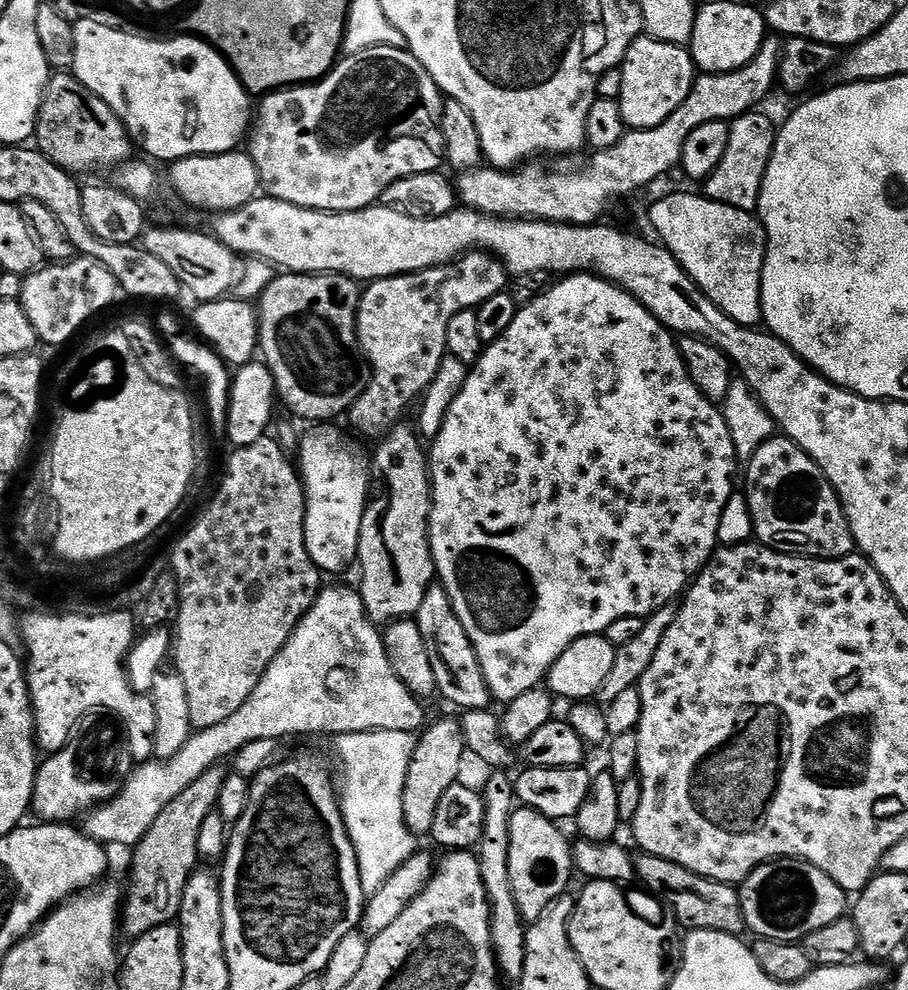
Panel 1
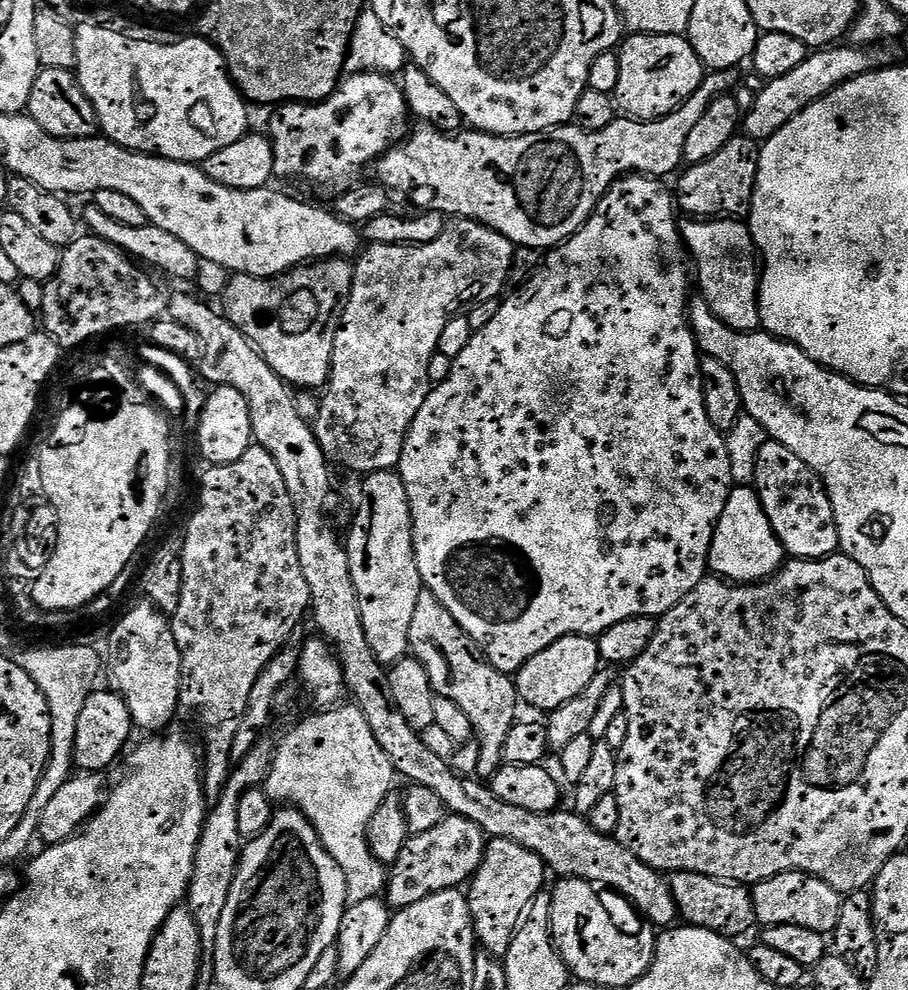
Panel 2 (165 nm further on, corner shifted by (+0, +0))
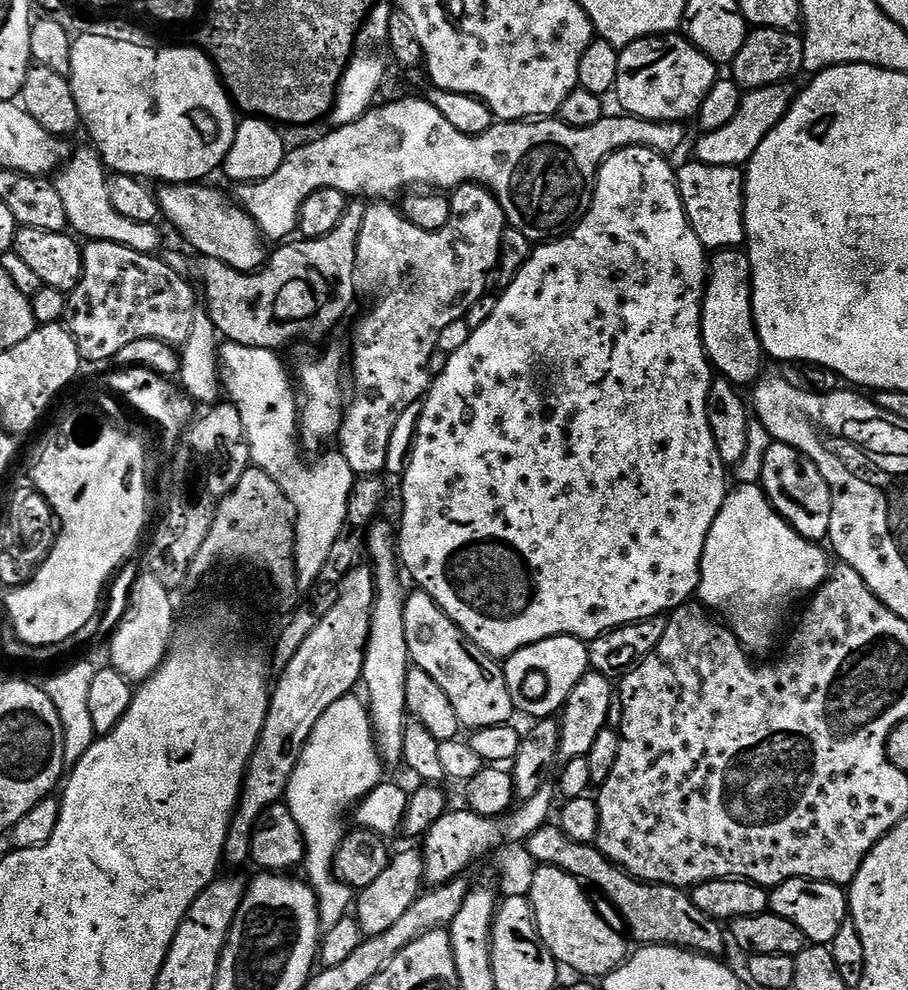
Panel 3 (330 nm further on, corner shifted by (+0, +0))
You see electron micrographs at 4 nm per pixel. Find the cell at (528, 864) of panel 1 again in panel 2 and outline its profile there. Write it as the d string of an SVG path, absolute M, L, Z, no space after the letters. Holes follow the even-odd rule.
M489 839L487 843L484 861L481 864L479 861L470 880L472 889L467 889L466 895L479 947L489 956L502 958L510 950L510 942L536 901L536 895L545 891L546 866L538 854L526 850L526 846L518 846L518 842Z

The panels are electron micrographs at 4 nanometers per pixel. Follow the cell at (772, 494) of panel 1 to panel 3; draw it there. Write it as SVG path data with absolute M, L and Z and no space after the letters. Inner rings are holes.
M774 442L766 450L766 462L762 462L760 484L768 495L773 510L800 535L805 542L828 540L830 514L832 513L832 491L822 478L818 466L806 454L794 446Z

